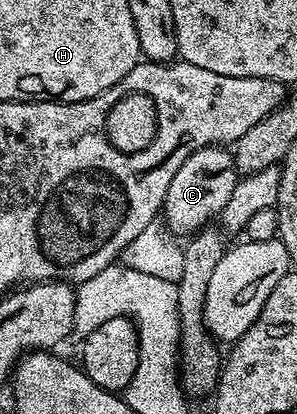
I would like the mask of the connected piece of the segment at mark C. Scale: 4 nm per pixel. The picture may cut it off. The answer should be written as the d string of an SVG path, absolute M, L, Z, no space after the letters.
M208 145L205 149L194 151L194 155L190 155L182 167L178 167L174 179L170 179L162 210L162 221L164 217L163 224L169 234L177 233L180 239L184 239L219 218L238 180L233 154L226 150L219 145Z

